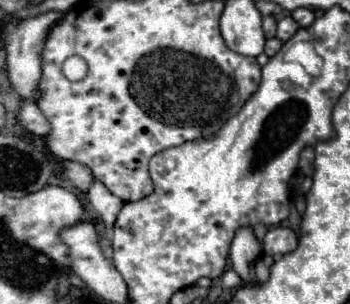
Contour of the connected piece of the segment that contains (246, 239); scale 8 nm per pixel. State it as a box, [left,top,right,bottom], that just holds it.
[229,226,261,282]

